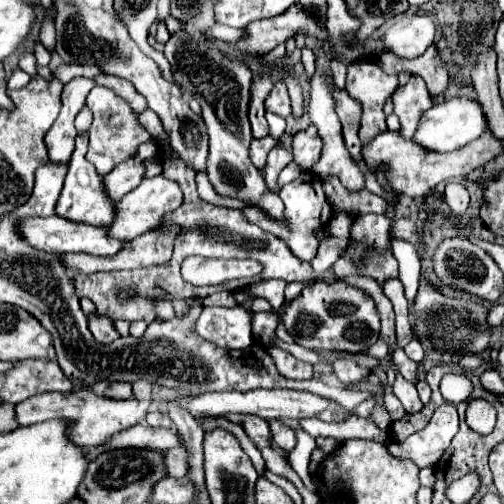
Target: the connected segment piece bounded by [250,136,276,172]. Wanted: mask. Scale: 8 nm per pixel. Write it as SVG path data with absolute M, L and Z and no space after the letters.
M266 136L266 138L262 138L262 140L252 140L252 144L250 144L250 160L252 160L252 164L262 172L264 170L264 162L266 162L266 156L268 156L268 152L272 150L276 146L276 140L274 138L270 138L270 136Z

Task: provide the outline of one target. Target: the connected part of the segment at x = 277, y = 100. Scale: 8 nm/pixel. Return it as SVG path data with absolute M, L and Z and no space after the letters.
M278 80L274 84L274 90L266 98L266 110L272 110L278 116L282 114L284 118L288 118L288 114L290 114L290 110L288 110L288 92L286 92L286 84L282 80Z

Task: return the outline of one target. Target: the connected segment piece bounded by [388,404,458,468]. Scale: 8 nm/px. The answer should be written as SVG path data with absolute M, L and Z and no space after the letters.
M442 404L434 412L430 424L424 430L408 436L402 444L388 444L388 450L394 456L416 462L420 468L436 466L456 432L458 432L456 408L452 404Z

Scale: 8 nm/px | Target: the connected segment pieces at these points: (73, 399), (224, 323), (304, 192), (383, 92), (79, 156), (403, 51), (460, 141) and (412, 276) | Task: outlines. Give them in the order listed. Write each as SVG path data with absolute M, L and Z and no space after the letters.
M80 388L78 392L70 392L70 394L46 392L46 394L32 396L30 400L16 404L16 418L20 426L30 426L30 424L44 422L50 418L70 418L76 422L70 430L70 438L74 440L74 444L82 446L84 450L90 450L90 448L98 448L106 444L110 436L144 422L148 408L150 408L150 400L136 400L136 398L114 400L106 396L96 396L88 388Z
M204 308L194 324L194 330L204 340L228 350L244 350L254 342L250 330L248 308Z
M304 172L300 178L296 178L294 182L286 184L282 190L280 190L280 198L284 202L284 212L286 212L286 220L270 220L270 216L266 216L266 212L260 212L258 208L254 206L248 206L242 210L242 214L246 216L246 220L250 220L252 224L258 224L262 230L282 238L290 250L306 260L306 262L312 262L314 256L316 256L316 250L318 250L318 240L314 240L314 228L322 228L330 222L330 216L332 216L332 206L328 204L326 200L326 194L322 190L322 186L318 184L318 176L314 176L312 172Z
M364 60L348 68L346 90L352 98L362 102L362 122L360 122L360 142L368 144L374 136L386 130L384 104L398 88L398 76L384 74L374 60Z
M82 134L76 138L76 150L72 154L64 188L56 204L56 214L74 222L86 222L92 226L108 226L110 220L114 220L114 202L110 200L110 196L106 196L106 192L102 192L102 176L96 172L94 164L86 160L84 142L88 142L88 134Z
M408 16L392 24L382 36L386 52L392 52L396 58L418 58L434 44L436 20L432 16Z
M454 96L454 98L448 98L448 100L440 102L440 104L434 104L430 110L424 112L414 138L426 150L452 152L456 148L462 148L462 146L470 144L478 136L482 136L486 132L486 128L488 128L488 118L482 110L482 104L476 98Z
M392 238L392 252L400 264L400 276L398 278L404 282L406 300L412 306L414 296L416 296L418 286L420 286L420 254L414 246L410 246L402 238Z

